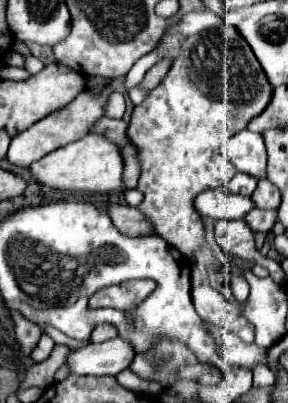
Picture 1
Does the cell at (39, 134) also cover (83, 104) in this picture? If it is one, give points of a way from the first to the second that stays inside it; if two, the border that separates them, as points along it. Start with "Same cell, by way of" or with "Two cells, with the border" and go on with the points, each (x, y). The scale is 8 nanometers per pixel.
Same cell, by way of (62, 123)

